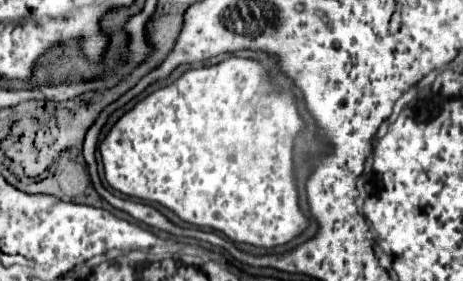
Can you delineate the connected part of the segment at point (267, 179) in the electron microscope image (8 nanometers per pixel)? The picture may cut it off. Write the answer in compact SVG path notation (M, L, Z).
M230 57L230 59L220 61L218 65L186 71L172 85L162 87L162 89L154 91L152 95L148 95L146 99L138 101L128 113L124 113L118 119L118 123L106 135L106 139L100 145L100 153L102 153L102 163L104 163L104 173L106 173L108 183L114 189L118 189L120 193L128 195L128 197L160 203L160 205L172 209L182 221L188 221L188 223L192 223L196 227L212 227L216 231L222 231L226 237L230 237L236 243L250 243L250 245L256 245L256 247L274 247L274 245L288 243L298 233L302 233L302 229L308 225L306 217L298 209L295 167L292 155L294 140L304 130L305 125L298 114L296 99L291 92L292 90L288 89L278 93L269 84L271 84L271 80L265 69L260 67L260 63L250 61L250 59L242 59L242 57Z

